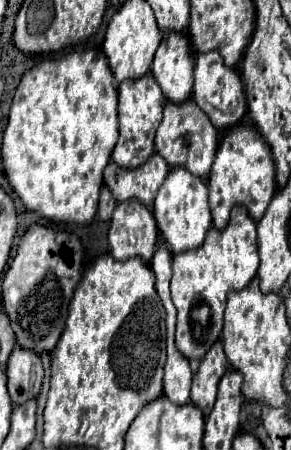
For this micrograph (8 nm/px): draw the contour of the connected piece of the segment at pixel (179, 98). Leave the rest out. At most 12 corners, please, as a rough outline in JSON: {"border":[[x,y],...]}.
{"border":[[165,32],[151,72],[169,102],[191,96],[191,40]]}

